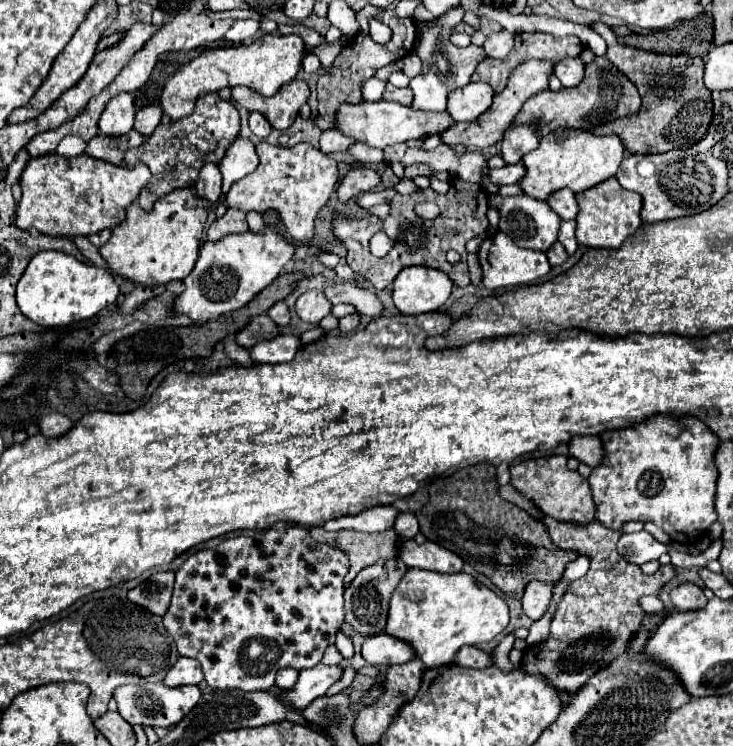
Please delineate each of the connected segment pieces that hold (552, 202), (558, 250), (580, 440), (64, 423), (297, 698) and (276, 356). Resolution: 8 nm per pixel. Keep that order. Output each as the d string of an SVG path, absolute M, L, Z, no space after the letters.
M560 189L560 191L552 193L552 197L548 199L548 205L564 221L574 221L576 215L578 215L578 203L576 203L576 197L574 197L574 193L570 189Z
M554 243L548 251L546 251L546 255L548 255L548 261L550 261L550 265L562 265L566 259L568 259L568 253L566 253L566 249L562 247L562 243Z
M598 435L590 437L574 437L570 441L570 457L576 457L580 463L586 463L590 467L596 467L604 459L604 447L602 439Z
M50 413L40 421L40 431L48 437L60 437L64 433L68 433L72 429L72 421L70 417L62 415L62 413Z
M318 663L312 669L302 669L298 685L292 693L284 693L282 701L288 705L296 705L298 709L304 709L310 705L316 697L322 697L340 677L342 677L342 667L328 667L324 663Z
M280 333L272 341L260 341L250 349L250 355L258 363L284 363L292 361L298 347L300 347L300 337L294 333Z

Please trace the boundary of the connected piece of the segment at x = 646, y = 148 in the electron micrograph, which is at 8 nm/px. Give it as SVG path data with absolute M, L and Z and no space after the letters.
M604 23L590 25L600 33L608 43L608 61L620 69L640 91L642 107L630 117L616 119L596 129L598 135L616 135L620 137L628 153L666 153L672 149L688 149L694 145L706 131L712 121L712 99L710 91L704 87L702 73L704 61L700 57L688 55L658 55L640 51L636 47L626 47L616 41L612 29Z

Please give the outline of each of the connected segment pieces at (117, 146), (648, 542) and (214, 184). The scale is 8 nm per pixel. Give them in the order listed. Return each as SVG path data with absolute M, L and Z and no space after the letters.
M130 131L122 137L100 137L100 135L96 135L94 139L88 141L86 153L90 157L120 165L124 161L124 153L132 147L140 147L144 141L146 141L146 137L140 135L138 131Z
M640 531L640 533L630 533L630 535L622 535L618 541L618 553L622 553L622 557L626 557L626 561L642 565L646 561L658 559L660 555L668 553L673 544L662 544L656 541L650 533Z
M206 165L206 169L202 169L198 185L194 185L194 193L200 199L210 201L212 205L218 203L218 199L222 197L222 175L218 165Z

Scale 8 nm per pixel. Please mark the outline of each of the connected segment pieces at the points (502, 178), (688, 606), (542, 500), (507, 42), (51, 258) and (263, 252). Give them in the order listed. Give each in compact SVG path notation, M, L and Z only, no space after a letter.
M516 163L516 165L504 165L500 169L492 169L488 171L488 179L494 185L502 185L502 183L518 183L524 177L524 165Z
M680 583L676 589L670 591L670 597L680 611L696 611L708 603L702 589L692 583Z
M552 455L546 459L528 459L510 467L512 485L530 499L544 515L558 521L592 521L596 515L596 505L592 499L590 483L578 471L566 467L566 455Z
M504 29L488 35L488 39L484 43L484 49L486 49L488 57L498 59L498 61L506 61L512 47L514 47L514 35L510 31L504 31Z
M40 251L28 263L24 275L16 285L16 303L28 319L42 327L66 327L92 319L102 309L112 305L120 289L106 269L82 263L66 253Z
M272 227L262 235L248 231L244 235L226 237L226 241L206 241L200 247L200 257L192 273L186 277L186 291L176 299L176 311L192 317L194 323L206 323L222 313L242 309L280 275L292 255L294 247Z

